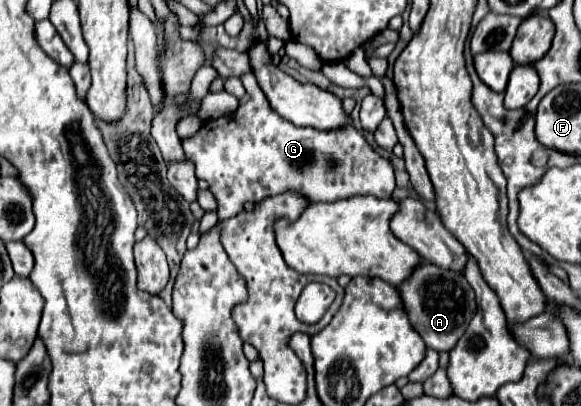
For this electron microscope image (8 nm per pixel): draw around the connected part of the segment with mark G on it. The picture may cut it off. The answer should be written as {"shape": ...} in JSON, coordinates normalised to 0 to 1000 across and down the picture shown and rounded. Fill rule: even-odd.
{"shape":[[[434,182],[417,187],[417,207],[427,227],[427,251],[413,256],[406,276],[351,300],[337,335],[313,350],[320,384],[337,404],[337,438],[355,443],[361,473],[375,498],[375,537],[399,537],[420,517],[423,498],[448,498],[458,483],[485,473],[516,473],[540,498],[575,498],[613,478],[640,478],[651,488],[671,488],[678,468],[678,409],[668,389],[654,384],[630,340],[609,315],[585,320],[544,320],[537,313],[506,310],[468,271],[461,241],[448,222]]]}

